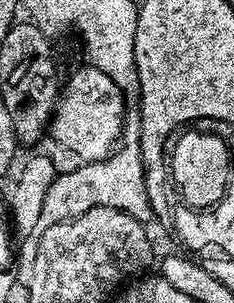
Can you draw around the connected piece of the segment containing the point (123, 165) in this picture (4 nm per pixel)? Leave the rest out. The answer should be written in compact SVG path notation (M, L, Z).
M131 141L124 151L116 150L105 159L98 159L95 163L83 163L76 171L67 171L64 175L63 172L56 174L55 180L45 193L37 220L38 226L45 228L58 223L68 223L94 207L116 207L119 211L129 213L140 223L150 224L155 211L151 208L151 199L147 196L146 185L143 184L143 174L143 156L139 154L139 144L135 141Z

